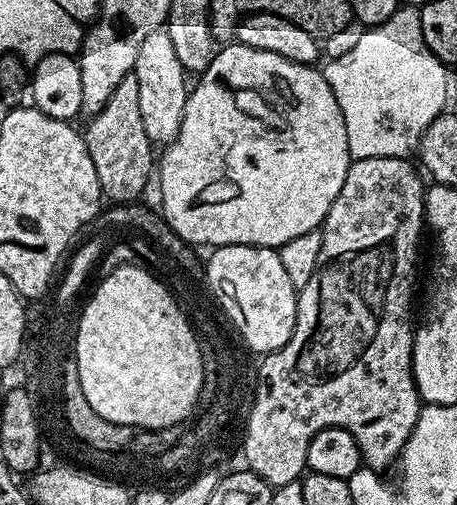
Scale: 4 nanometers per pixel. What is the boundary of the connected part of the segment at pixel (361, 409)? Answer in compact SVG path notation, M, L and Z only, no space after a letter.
M358 158L350 161L347 168L347 180L343 180L343 188L339 188L339 196L335 196L335 204L327 212L321 235L323 248L319 248L319 264L315 264L315 276L307 280L307 284L297 295L297 319L291 332L291 340L283 344L275 352L264 355L255 370L255 393L253 407L249 410L249 421L245 423L245 462L244 465L258 474L274 488L286 486L298 481L299 476L306 473L305 457L307 448L313 439L315 428L338 426L351 436L355 436L355 444L361 449L361 461L370 470L385 472L389 465L398 461L401 449L407 444L411 432L421 415L423 405L421 394L413 379L413 277L417 274L417 245L421 242L421 230L425 225L425 191L426 183L421 183L422 175L418 167L412 166L409 158Z

